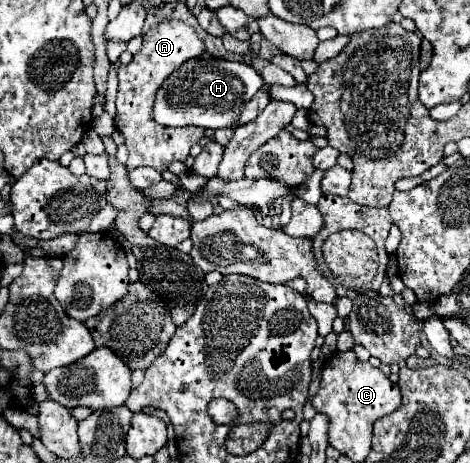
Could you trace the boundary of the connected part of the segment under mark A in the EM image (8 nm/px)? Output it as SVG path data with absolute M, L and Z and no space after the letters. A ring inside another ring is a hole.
M162 21L144 33L142 49L132 57L130 65L118 71L118 95L116 95L116 129L124 135L124 145L128 147L126 167L152 167L156 171L166 171L172 161L186 161L190 147L204 137L202 127L166 127L154 121L152 107L158 89L164 79L172 75L188 59L198 59L204 53L204 41L198 33L184 21Z

